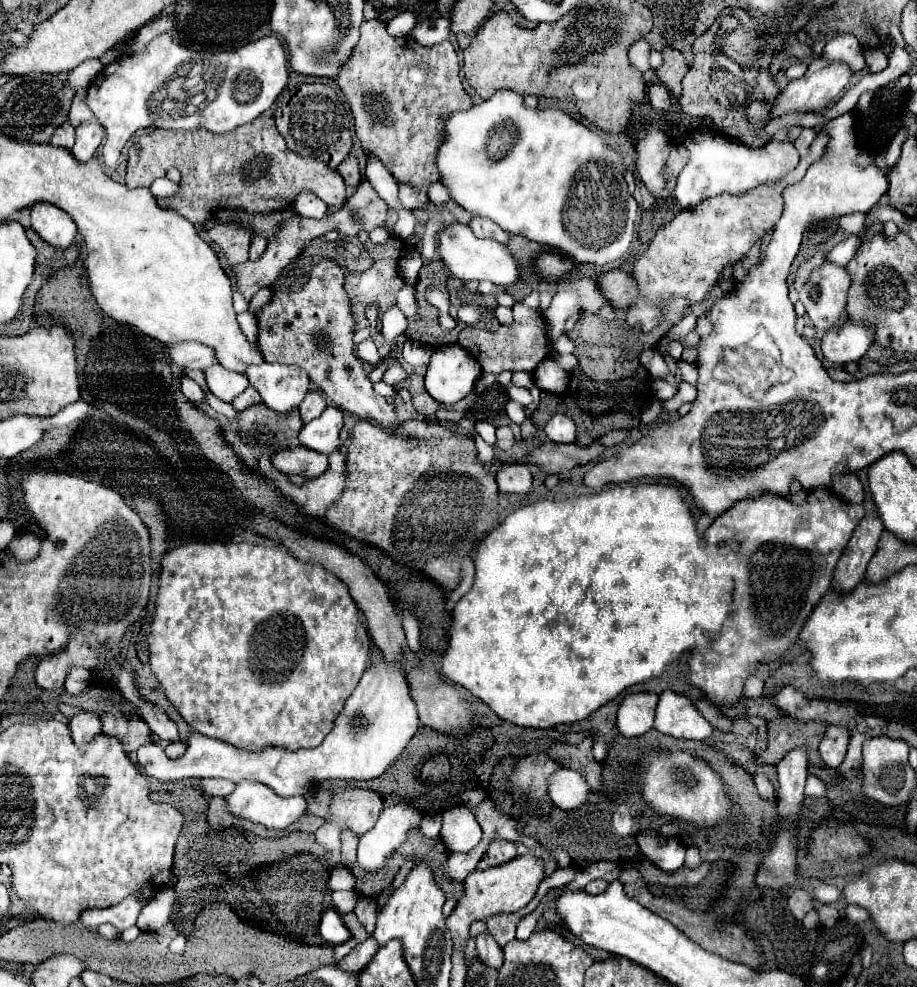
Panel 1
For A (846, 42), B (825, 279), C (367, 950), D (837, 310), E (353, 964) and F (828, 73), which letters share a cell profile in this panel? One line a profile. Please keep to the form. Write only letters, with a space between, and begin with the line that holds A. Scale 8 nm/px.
A
B D
C E
F

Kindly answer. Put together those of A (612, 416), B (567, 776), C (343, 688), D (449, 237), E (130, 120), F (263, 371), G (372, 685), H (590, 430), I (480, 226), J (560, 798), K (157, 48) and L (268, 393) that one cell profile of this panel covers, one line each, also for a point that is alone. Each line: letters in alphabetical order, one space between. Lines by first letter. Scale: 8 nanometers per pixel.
A H
B J
C
D
E K
F L
G
I

